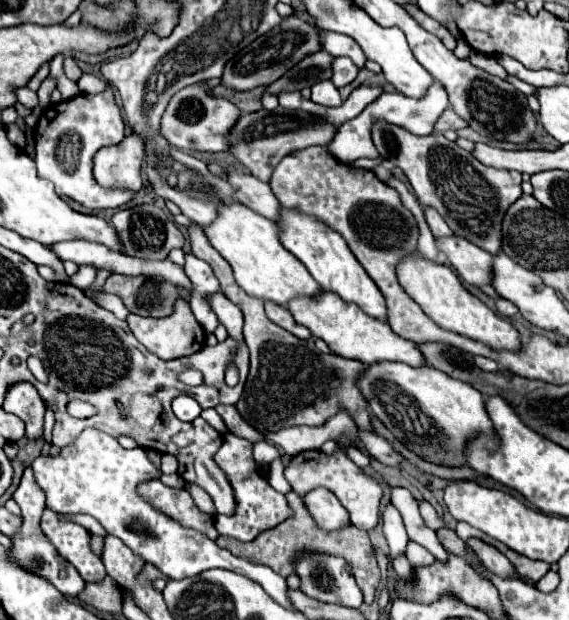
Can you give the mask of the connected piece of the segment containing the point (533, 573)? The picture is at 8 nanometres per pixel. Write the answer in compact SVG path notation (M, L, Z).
M483 534L483 536L479 536L479 538L485 540L487 544L495 546L495 548L499 548L499 550L509 558L509 562L513 564L515 574L521 576L521 578L529 578L529 580L533 580L533 582L539 582L539 580L549 572L549 566L547 566L545 562L535 562L535 560L523 558L521 554L515 554L511 548L503 546L501 542L497 542L495 538L491 538L491 536L487 536L487 534Z

